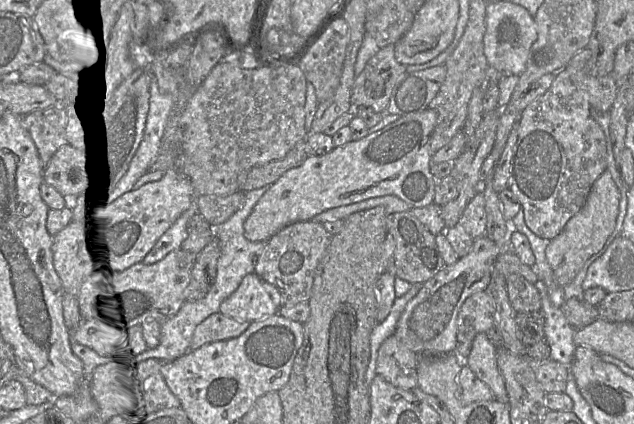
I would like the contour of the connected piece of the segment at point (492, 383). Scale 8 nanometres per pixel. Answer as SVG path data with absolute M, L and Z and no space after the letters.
M485 333L475 336L471 352L463 362L489 386L496 400L508 403L505 382L497 365L497 347Z

